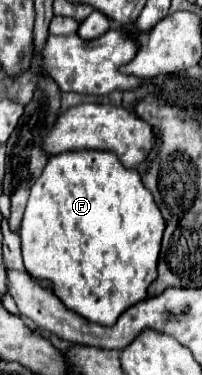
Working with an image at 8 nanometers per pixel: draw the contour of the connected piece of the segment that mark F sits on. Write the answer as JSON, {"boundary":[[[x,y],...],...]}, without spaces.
{"boundary":[[[80,150],[50,156],[40,178],[32,184],[24,210],[20,238],[26,270],[54,284],[54,294],[90,322],[110,326],[132,304],[146,298],[146,288],[156,280],[156,264],[164,234],[164,218],[144,188],[136,170],[128,170],[112,152]]]}

